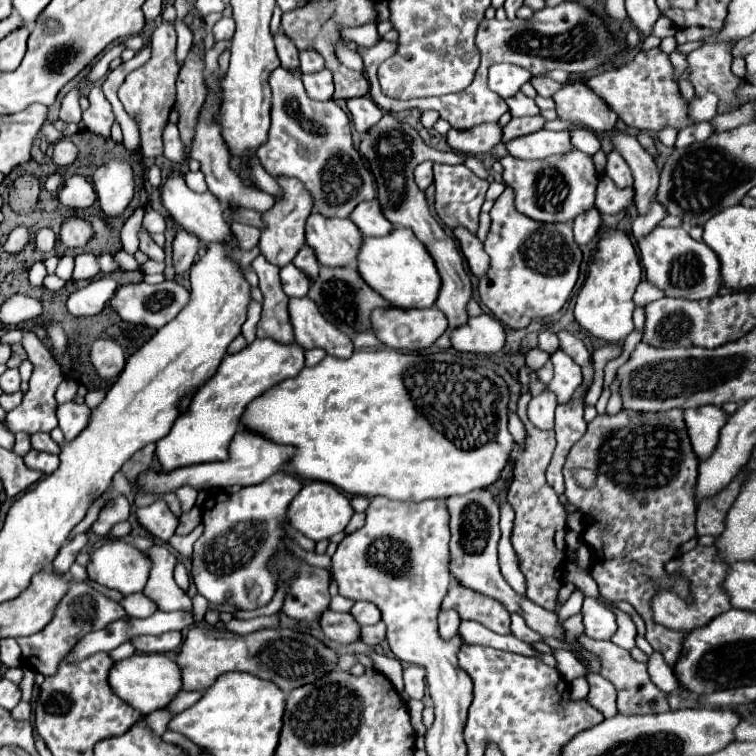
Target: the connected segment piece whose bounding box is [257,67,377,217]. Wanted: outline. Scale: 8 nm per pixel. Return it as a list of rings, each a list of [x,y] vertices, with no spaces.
[[[277,67],[269,75],[271,87],[271,127],[267,141],[257,149],[265,171],[273,177],[297,177],[315,197],[315,211],[327,217],[349,217],[361,201],[373,199],[375,179],[363,157],[353,147],[349,117],[335,101],[315,101],[307,97],[303,81]]]

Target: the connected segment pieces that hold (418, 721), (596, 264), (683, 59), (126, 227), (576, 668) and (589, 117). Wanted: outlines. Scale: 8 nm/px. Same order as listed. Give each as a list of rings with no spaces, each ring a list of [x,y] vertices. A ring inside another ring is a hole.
[[[410,699],[407,703],[411,724],[418,735],[425,735],[426,727],[422,723],[422,711],[424,704],[422,701]]]
[[[615,229],[605,231],[597,243],[597,253],[593,263],[589,265],[589,275],[585,279],[585,285],[577,295],[577,303],[573,311],[575,321],[601,341],[607,343],[623,341],[635,329],[631,315],[635,307],[633,293],[639,281],[641,281],[641,265],[629,237]]]
[[[677,49],[669,55],[671,57],[671,63],[673,63],[673,67],[675,67],[675,73],[677,73],[677,77],[685,71],[685,67],[687,67],[687,55],[685,53],[679,53]]]
[[[139,207],[139,209],[135,209],[133,211],[133,215],[123,223],[123,227],[121,227],[121,245],[123,245],[123,249],[129,253],[129,255],[133,255],[135,251],[137,251],[137,247],[139,247],[139,229],[141,229],[141,219],[143,219],[143,209]]]
[[[552,649],[552,655],[557,662],[557,670],[568,683],[575,677],[580,677],[587,673],[586,668],[573,653],[564,649]]]
[[[581,79],[567,81],[553,99],[559,119],[569,119],[591,131],[611,131],[615,127],[617,113],[611,111],[607,103]]]

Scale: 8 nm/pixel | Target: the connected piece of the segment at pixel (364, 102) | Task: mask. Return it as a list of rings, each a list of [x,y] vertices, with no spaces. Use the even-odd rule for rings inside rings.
[[[355,97],[355,99],[349,99],[347,101],[347,107],[351,111],[351,119],[355,123],[355,129],[359,135],[365,135],[369,133],[371,127],[375,127],[381,117],[385,115],[385,111],[381,111],[371,99],[367,97]]]

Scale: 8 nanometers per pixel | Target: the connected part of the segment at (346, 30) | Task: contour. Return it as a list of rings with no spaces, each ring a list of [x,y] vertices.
[[[375,23],[365,25],[365,27],[341,27],[340,33],[344,39],[353,39],[361,47],[373,47],[379,41]]]

